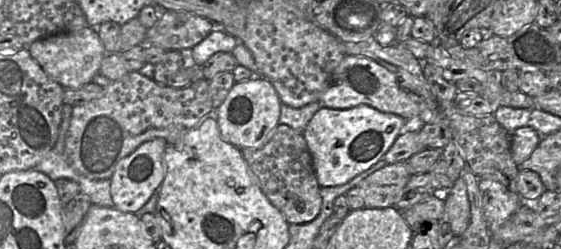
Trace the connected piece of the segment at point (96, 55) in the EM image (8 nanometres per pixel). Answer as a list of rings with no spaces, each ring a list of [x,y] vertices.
[[[91,27],[37,40],[28,46],[28,50],[46,74],[64,89],[79,89],[91,83],[100,73],[102,60],[107,54],[98,36],[97,28]]]

